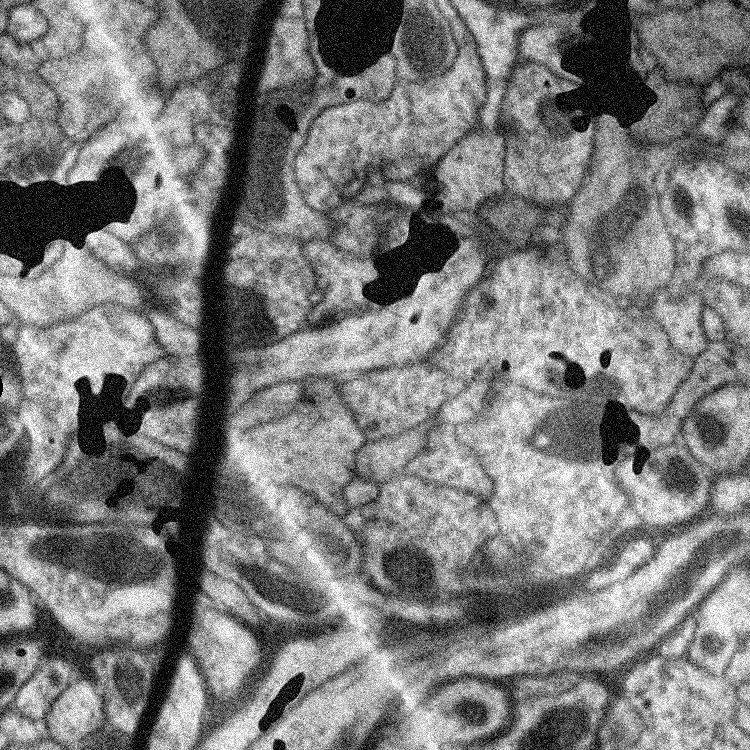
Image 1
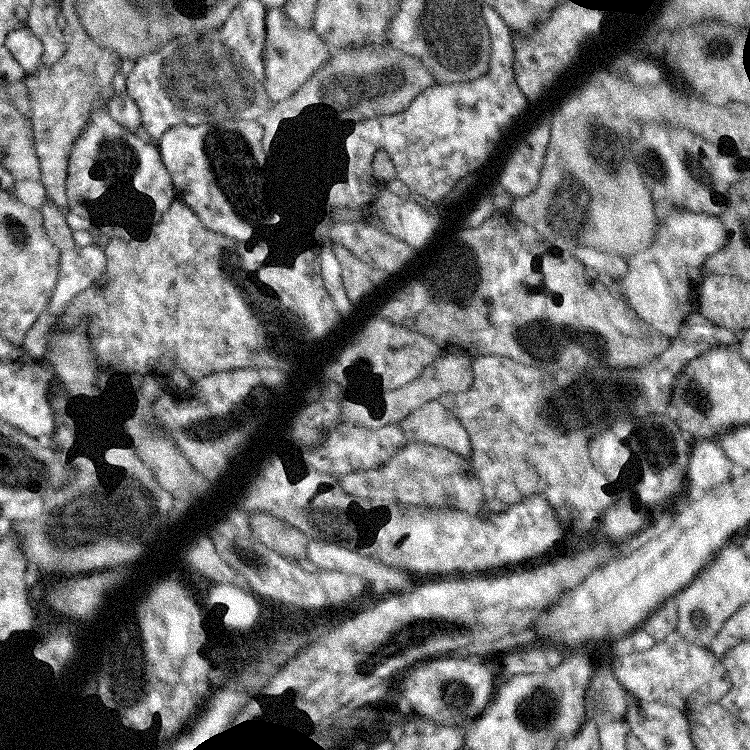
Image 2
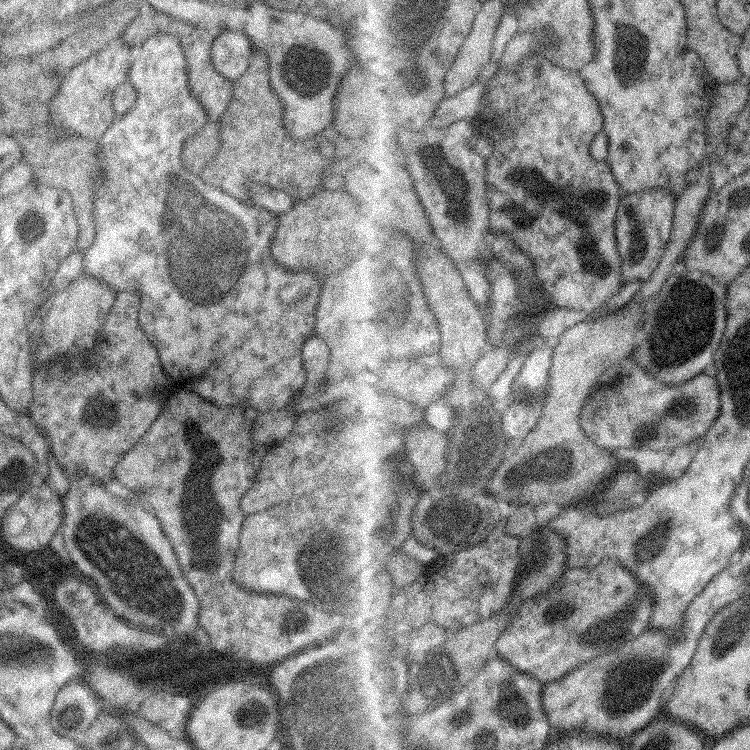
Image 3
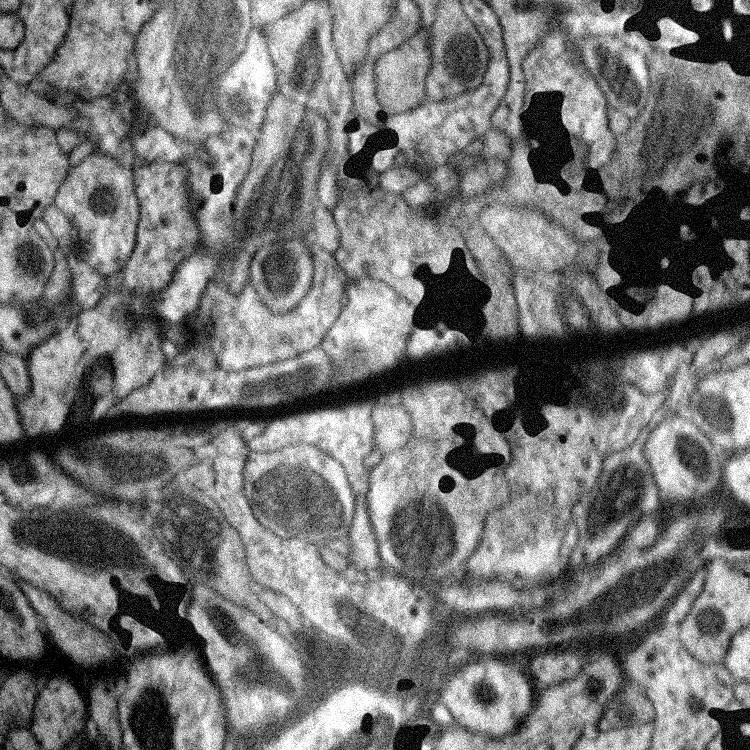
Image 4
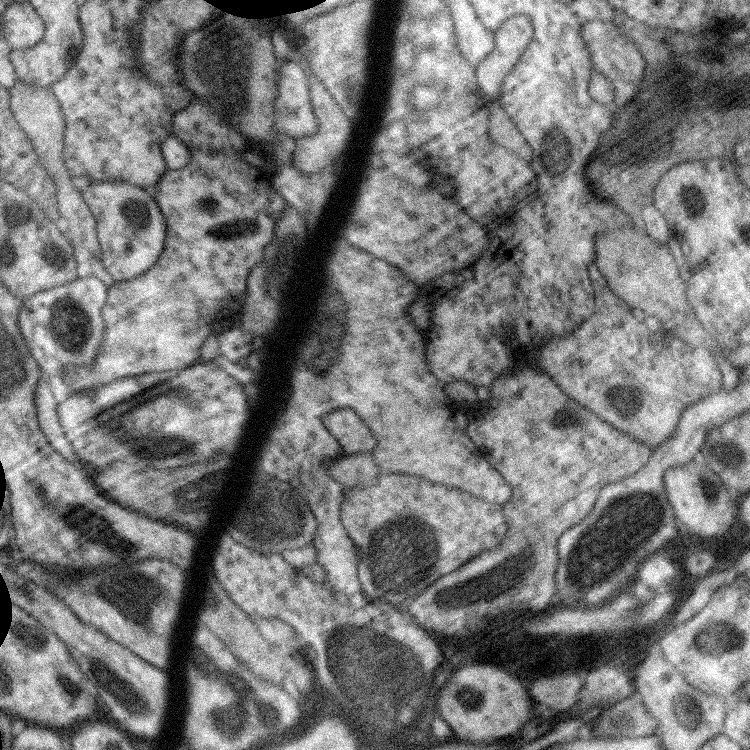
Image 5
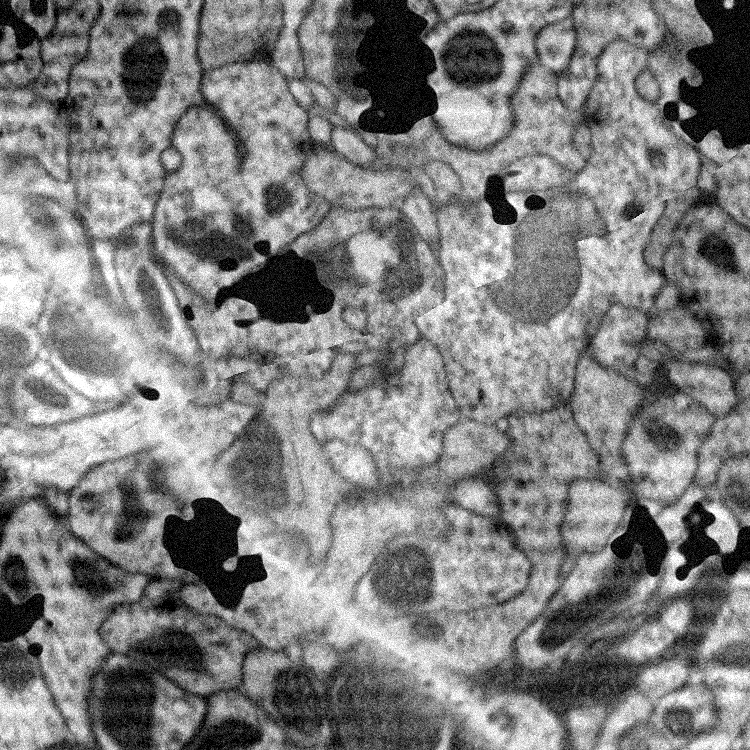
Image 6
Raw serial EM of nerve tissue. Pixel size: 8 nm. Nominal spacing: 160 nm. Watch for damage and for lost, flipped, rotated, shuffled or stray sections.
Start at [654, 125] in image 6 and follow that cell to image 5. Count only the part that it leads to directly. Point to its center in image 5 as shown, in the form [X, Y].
[532, 284]

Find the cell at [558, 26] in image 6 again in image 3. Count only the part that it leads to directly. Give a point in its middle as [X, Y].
[234, 51]

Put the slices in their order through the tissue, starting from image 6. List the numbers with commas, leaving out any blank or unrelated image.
6, 3, 5, 4, 1, 2

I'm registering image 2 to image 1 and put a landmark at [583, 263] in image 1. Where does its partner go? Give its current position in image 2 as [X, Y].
[567, 236]

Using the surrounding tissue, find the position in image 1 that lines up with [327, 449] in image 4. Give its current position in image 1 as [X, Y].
[302, 484]

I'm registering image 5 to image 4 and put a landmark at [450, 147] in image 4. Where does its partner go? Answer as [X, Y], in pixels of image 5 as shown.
[411, 120]

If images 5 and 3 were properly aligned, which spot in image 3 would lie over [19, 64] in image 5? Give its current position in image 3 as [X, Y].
[744, 50]

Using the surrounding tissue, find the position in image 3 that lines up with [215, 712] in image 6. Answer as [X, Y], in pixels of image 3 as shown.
[509, 704]

